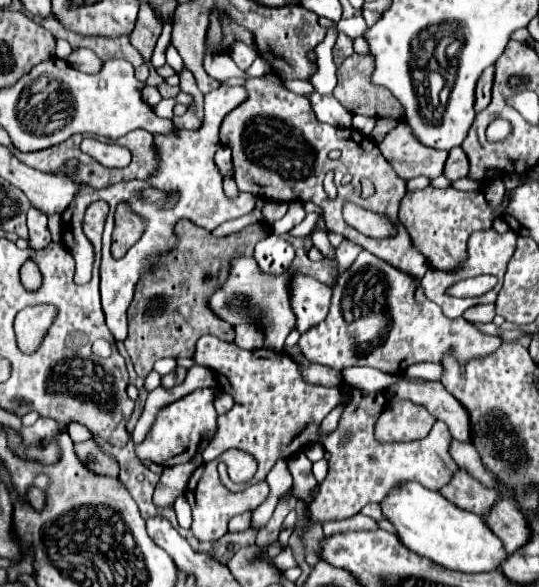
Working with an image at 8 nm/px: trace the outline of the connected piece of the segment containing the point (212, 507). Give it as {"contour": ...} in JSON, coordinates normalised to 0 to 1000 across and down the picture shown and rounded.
{"contour":[[[378,789],[371,792],[353,819],[349,819],[349,830],[345,830],[345,850],[356,864],[356,908],[367,922],[404,922],[408,915],[419,911],[419,894],[423,888],[434,881],[434,877],[445,877],[445,874],[456,874],[456,871],[468,871],[475,867],[482,857],[490,857],[501,843],[501,833],[497,833],[497,823],[494,819],[482,819],[475,826],[464,826],[460,833],[445,836],[445,840],[427,840],[404,816],[404,802],[401,802],[401,789]]]}

